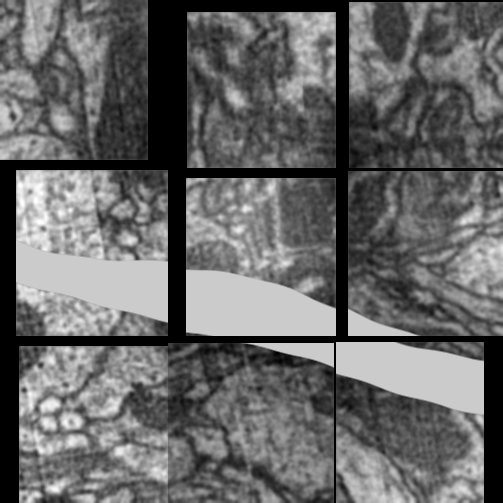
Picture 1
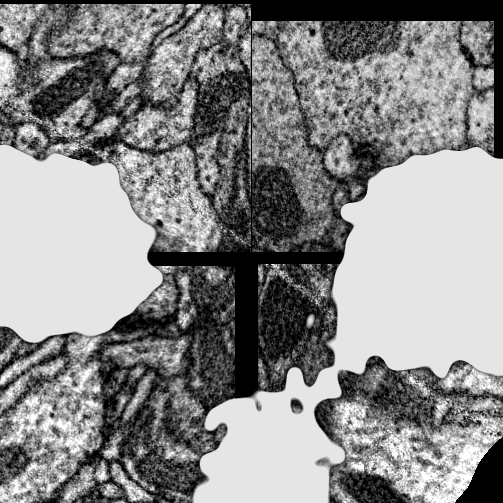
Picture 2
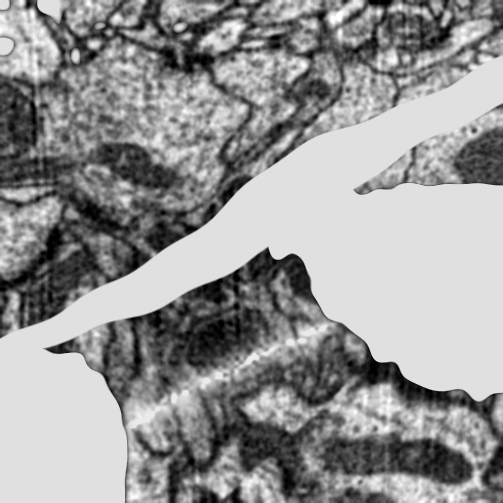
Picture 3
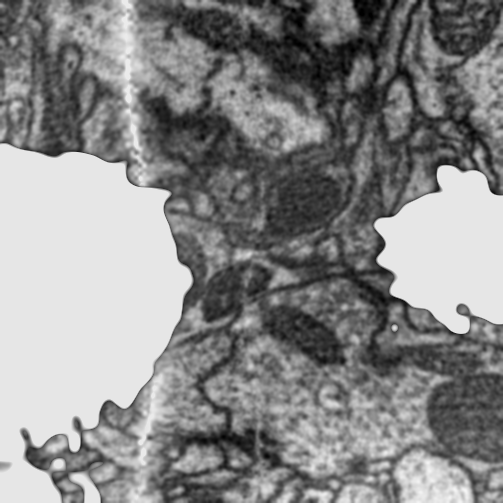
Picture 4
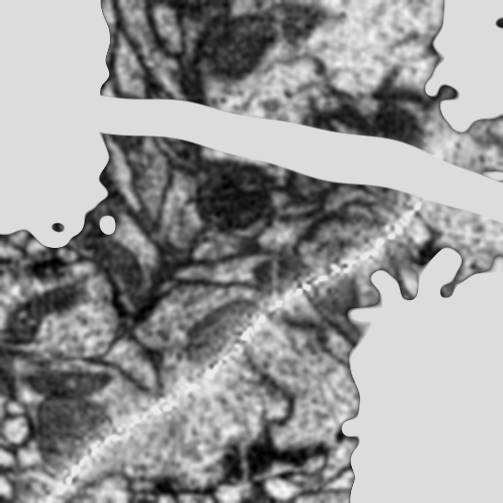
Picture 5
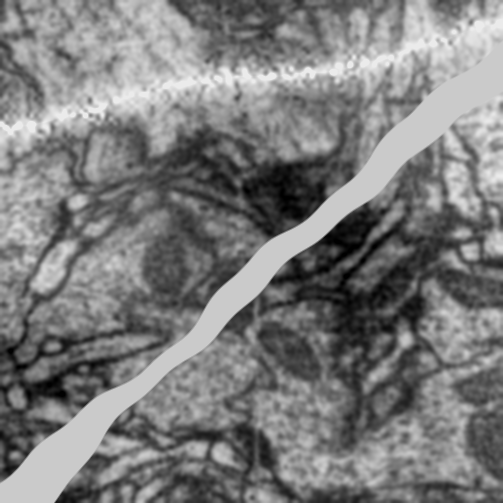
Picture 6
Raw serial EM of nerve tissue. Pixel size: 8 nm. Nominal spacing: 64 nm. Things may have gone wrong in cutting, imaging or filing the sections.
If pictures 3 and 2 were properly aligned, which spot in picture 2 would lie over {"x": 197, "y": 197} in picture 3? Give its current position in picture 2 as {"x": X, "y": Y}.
{"x": 213, "y": 238}

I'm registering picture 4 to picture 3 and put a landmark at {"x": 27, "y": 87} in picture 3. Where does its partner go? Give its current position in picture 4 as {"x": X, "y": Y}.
{"x": 427, "y": 441}

